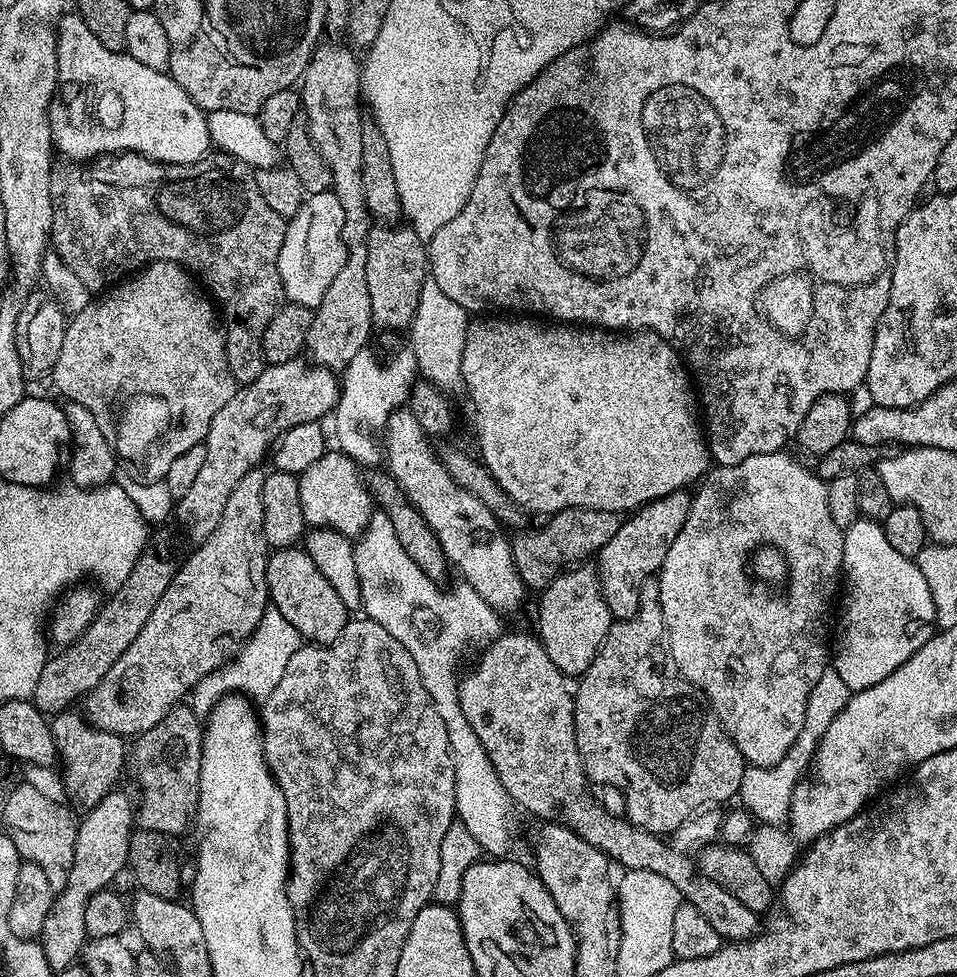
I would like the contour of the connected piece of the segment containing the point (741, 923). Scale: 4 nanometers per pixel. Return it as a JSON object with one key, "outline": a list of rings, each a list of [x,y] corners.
{"outline":[[[508,630],[481,652],[484,653],[480,664],[459,677],[458,702],[515,807],[572,828],[609,861],[617,860],[621,869],[662,874],[718,930],[721,941],[739,942],[757,935],[761,917],[742,906],[730,890],[722,890],[718,882],[706,878],[691,855],[674,850],[667,839],[625,818],[624,796],[617,788],[603,789],[604,804],[592,793],[593,785],[578,754],[574,730],[576,701],[569,681],[550,662],[550,654],[546,654],[539,639]]]}

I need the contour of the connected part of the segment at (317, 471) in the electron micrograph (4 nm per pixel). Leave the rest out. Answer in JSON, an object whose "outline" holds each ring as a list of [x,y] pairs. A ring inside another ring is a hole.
{"outline":[[[329,450],[318,462],[298,477],[298,495],[302,497],[305,525],[313,529],[329,528],[340,535],[356,538],[370,522],[374,511],[374,497],[368,491],[361,469],[350,457],[339,450]]]}

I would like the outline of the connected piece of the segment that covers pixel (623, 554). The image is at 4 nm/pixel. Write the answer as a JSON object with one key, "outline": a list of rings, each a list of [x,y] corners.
{"outline":[[[684,490],[652,500],[621,519],[618,534],[602,546],[598,553],[600,592],[616,620],[628,620],[638,610],[642,586],[653,579],[659,573],[662,562],[666,562],[666,550],[670,550],[678,530],[686,526],[686,514],[690,514],[691,505],[692,496]]]}

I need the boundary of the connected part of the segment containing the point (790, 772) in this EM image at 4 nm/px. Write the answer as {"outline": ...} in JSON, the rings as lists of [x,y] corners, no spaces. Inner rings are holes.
{"outline":[[[832,666],[825,668],[822,678],[818,678],[818,683],[814,685],[814,690],[810,690],[810,698],[806,702],[806,722],[802,722],[802,734],[798,734],[786,758],[769,768],[745,767],[738,800],[744,803],[741,805],[751,812],[761,825],[784,826],[789,823],[792,815],[790,802],[794,790],[800,785],[800,781],[805,779],[808,764],[812,761],[822,734],[826,734],[830,722],[834,722],[834,718],[846,706],[849,695],[848,687],[835,669]]]}

